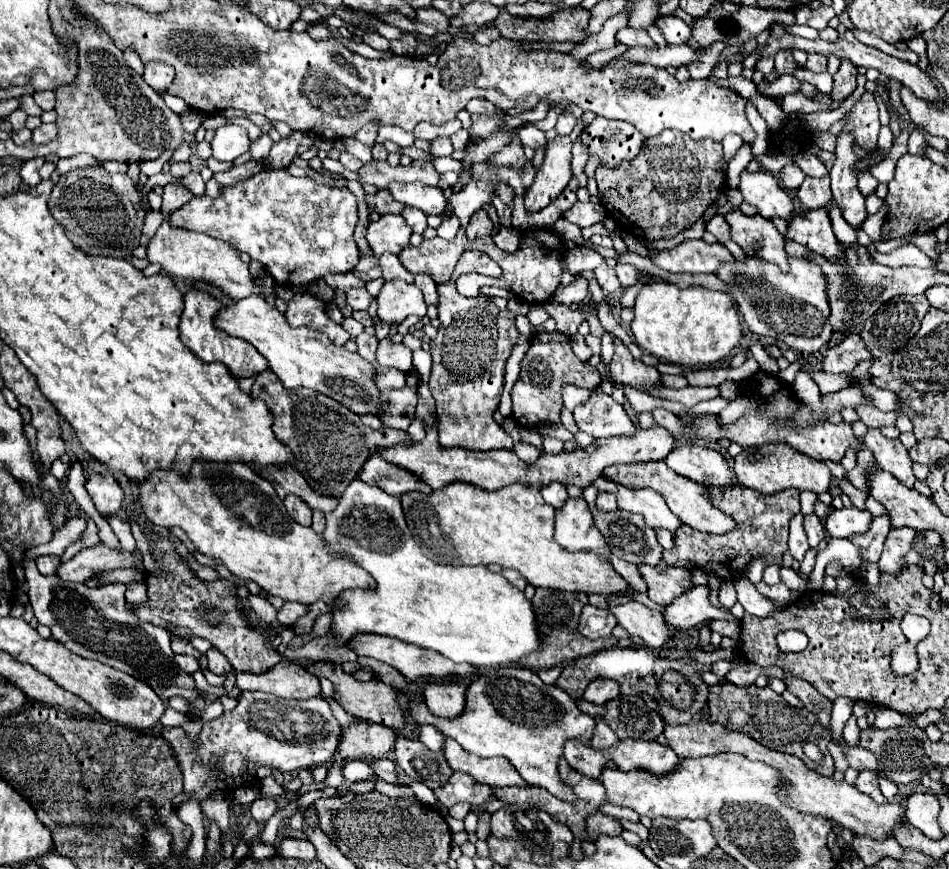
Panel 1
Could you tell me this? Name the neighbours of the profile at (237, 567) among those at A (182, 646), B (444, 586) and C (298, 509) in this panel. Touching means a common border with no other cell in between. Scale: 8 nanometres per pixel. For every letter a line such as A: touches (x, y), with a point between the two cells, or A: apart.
A: apart
B: touches (355, 563)
C: touches (291, 516)

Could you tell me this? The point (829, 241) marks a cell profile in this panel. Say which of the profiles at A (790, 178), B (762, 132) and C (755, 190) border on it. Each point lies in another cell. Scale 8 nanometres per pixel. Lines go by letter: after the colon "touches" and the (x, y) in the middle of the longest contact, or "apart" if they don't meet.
A: apart
B: apart
C: touches (792, 215)

